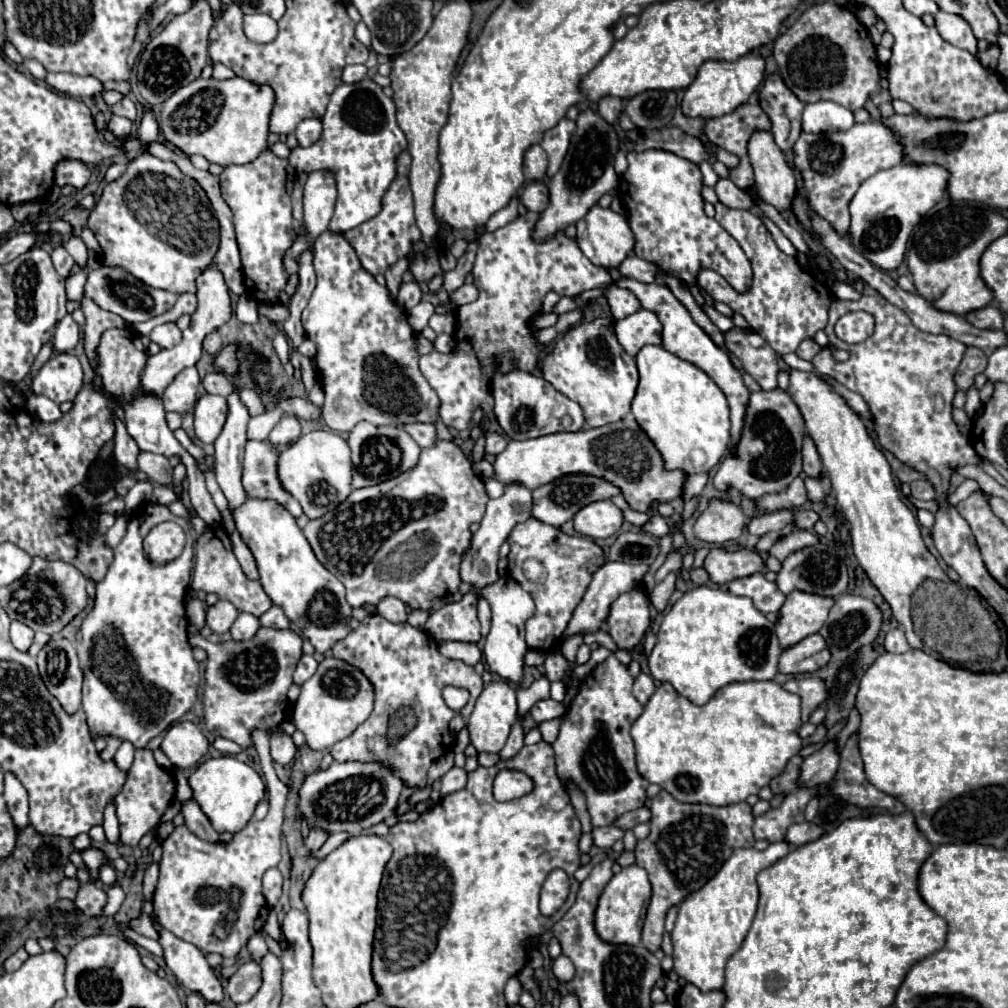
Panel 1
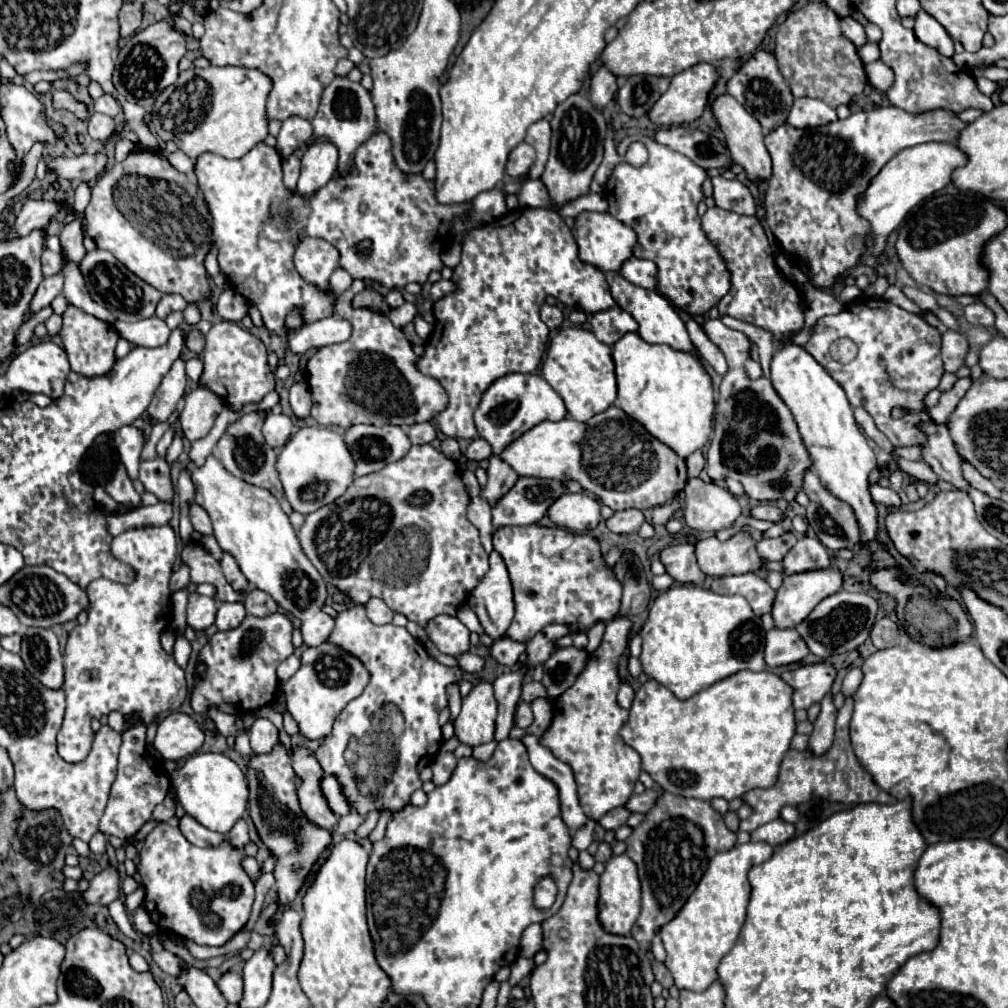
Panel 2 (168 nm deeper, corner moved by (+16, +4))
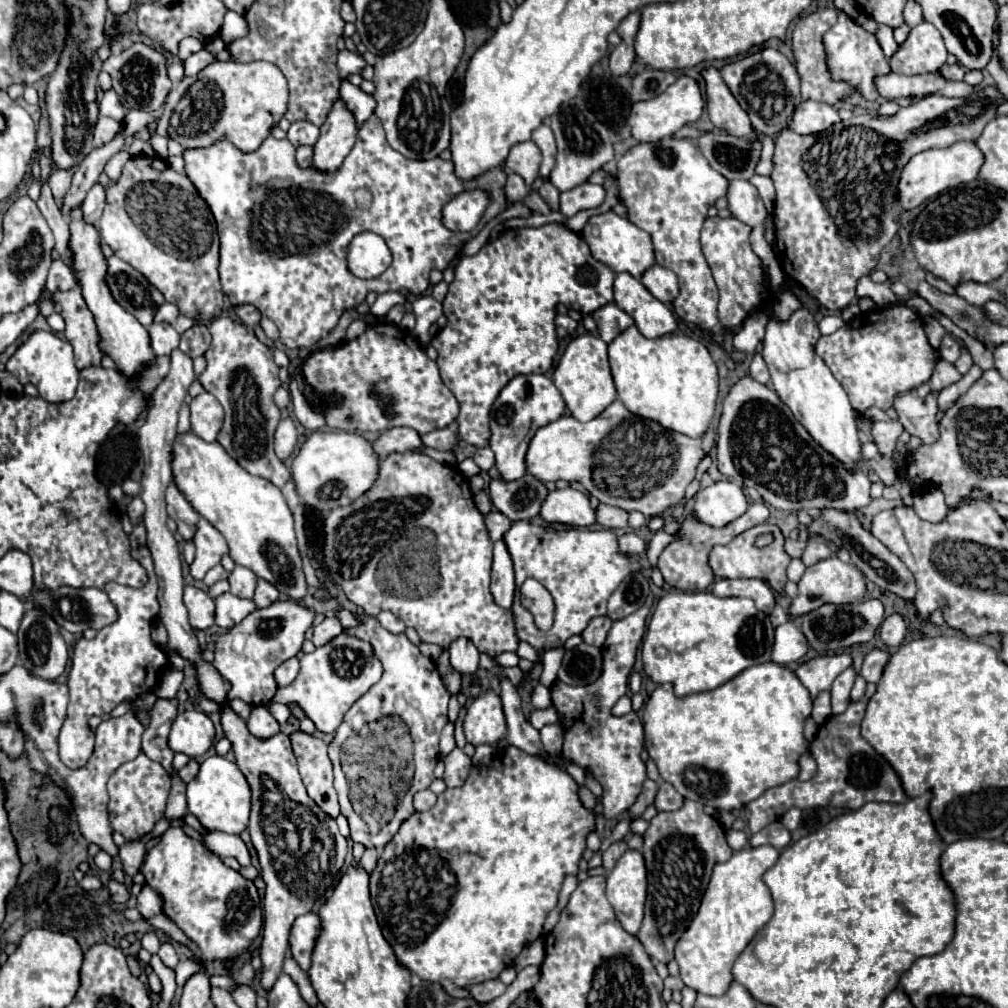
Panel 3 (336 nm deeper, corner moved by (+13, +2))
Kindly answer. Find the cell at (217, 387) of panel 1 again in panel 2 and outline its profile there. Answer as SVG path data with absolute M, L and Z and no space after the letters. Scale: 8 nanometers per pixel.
M190 359L186 361L186 375L194 381L194 383L200 383L200 375L204 371L204 365L200 359Z

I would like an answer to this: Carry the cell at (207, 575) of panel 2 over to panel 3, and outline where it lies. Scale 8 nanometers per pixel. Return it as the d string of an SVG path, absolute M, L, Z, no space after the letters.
M215 565L213 569L207 571L207 575L205 575L203 581L205 581L205 585L211 587L211 585L215 585L215 583L221 581L221 579L227 579L227 571L225 571L221 565Z

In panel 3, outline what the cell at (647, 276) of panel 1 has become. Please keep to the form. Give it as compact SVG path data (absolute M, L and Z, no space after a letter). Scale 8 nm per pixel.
M653 265L651 269L647 269L641 277L641 283L665 305L673 303L675 297L679 295L679 281L675 273L661 265Z

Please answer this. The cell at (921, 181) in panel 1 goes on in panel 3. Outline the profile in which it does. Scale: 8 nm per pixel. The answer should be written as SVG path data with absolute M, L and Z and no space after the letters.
M957 141L951 147L945 149L929 149L923 151L915 157L911 157L911 161L905 165L903 173L901 173L901 181L899 181L899 195L901 195L901 209L913 209L917 205L921 205L923 201L927 201L929 197L949 189L949 187L957 187L961 183L969 183L973 179L979 177L979 169L983 165L983 153L981 149L975 145L975 141Z

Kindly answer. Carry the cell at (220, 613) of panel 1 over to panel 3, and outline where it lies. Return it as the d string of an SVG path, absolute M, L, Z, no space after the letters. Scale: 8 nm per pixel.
M187 585L183 591L183 603L189 611L189 623L193 629L207 629L215 623L215 603L205 591Z

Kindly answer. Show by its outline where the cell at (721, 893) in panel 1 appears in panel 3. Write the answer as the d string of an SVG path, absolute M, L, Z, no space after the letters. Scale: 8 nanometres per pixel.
M763 845L741 849L729 861L715 865L699 913L675 947L675 961L687 987L715 997L727 993L733 981L731 969L735 959L773 915L773 899L763 881L763 873L775 865L777 857L779 851L775 847Z

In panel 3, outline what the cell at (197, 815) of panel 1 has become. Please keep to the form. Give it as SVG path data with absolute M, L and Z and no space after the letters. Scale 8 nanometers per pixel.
M209 831L203 837L205 837L203 845L207 849L211 849L213 853L217 853L221 859L223 857L235 857L241 865L251 863L247 845L241 841L239 835L229 835L229 833L221 833L221 831Z

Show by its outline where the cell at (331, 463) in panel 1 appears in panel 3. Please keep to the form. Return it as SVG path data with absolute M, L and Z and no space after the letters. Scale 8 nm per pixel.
M315 431L307 437L293 459L293 481L305 505L317 511L347 507L359 499L379 477L379 455L371 449L371 441L347 431Z

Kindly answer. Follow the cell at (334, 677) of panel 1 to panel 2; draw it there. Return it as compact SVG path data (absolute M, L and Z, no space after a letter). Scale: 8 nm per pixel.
M322 643L318 647L306 647L302 653L302 667L288 681L282 683L282 693L286 697L286 709L298 723L300 733L306 739L322 739L332 731L334 719L340 711L356 697L362 695L368 685L368 671L364 665L338 649L332 643Z

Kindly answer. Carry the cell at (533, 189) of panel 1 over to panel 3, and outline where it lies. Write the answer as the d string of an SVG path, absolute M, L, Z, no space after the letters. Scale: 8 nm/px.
M583 183L571 191L561 193L561 213L565 217L573 217L585 209L597 209L605 199L605 189L601 185Z

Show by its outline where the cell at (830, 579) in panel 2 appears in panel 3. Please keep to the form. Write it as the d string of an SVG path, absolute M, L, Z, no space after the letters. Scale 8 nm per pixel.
M829 557L829 559L823 559L815 565L807 567L807 571L803 573L803 577L799 581L799 597L793 599L789 613L793 617L799 617L825 603L837 603L837 605L839 603L855 603L855 601L865 599L865 593L867 593L867 585L865 585L865 577L863 577L861 569L857 565L841 561L837 557Z

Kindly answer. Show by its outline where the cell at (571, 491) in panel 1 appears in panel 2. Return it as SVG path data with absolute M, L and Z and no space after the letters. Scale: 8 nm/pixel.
M520 477L516 485L492 509L494 529L504 525L532 525L538 523L548 507L566 493L562 481Z

